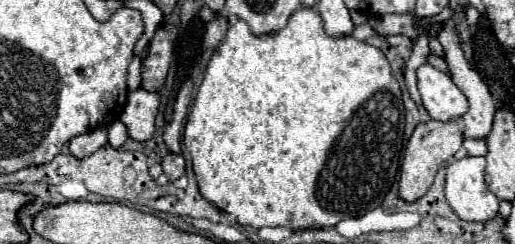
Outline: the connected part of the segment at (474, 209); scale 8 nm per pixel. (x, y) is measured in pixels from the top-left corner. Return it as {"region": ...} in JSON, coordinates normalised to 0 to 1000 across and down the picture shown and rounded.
{"region":[[[903,643],[868,676],[864,807],[899,906],[950,906],[965,881],[969,816],[942,758],[942,643]]]}

